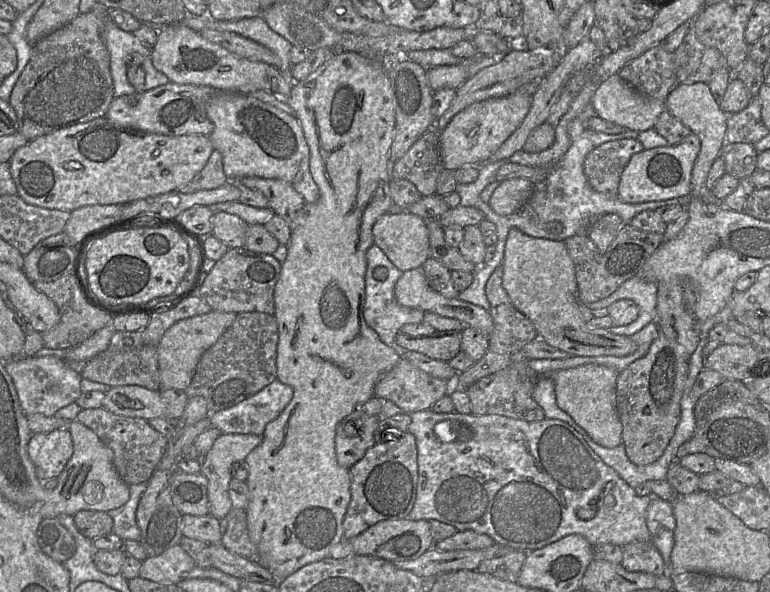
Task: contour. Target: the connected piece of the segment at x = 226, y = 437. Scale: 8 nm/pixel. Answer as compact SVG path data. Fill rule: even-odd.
M221 434L206 455L199 455L200 472L208 481L209 514L218 520L227 517L232 509L229 495L232 463L244 461L261 440L256 434Z

